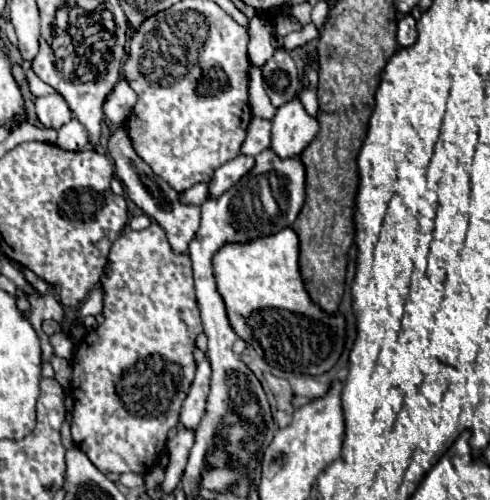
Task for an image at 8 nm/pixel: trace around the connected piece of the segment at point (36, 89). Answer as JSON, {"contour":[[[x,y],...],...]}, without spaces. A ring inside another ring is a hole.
{"contour":[[[32,69],[26,71],[26,81],[28,81],[28,87],[32,91],[34,97],[40,97],[40,95],[48,95],[48,93],[54,93],[54,89],[50,85],[46,85]]]}

